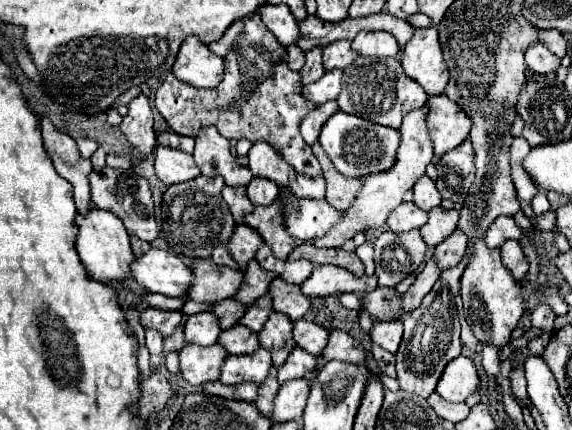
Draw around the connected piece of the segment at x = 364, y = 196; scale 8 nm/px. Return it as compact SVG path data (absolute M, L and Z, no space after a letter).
M426 106L414 110L412 114L404 116L402 120L402 126L400 126L400 146L396 150L396 162L394 166L390 166L386 172L378 172L378 174L372 174L364 180L364 186L360 190L360 194L356 196L356 202L348 208L344 220L336 226L330 228L330 232L318 240L312 240L316 246L320 248L340 248L344 244L344 240L348 238L354 238L356 232L364 232L364 230L376 230L380 228L388 214L398 208L402 204L402 196L406 190L410 190L414 186L414 182L424 174L426 166L432 162L432 140L428 136L428 130L426 130Z

